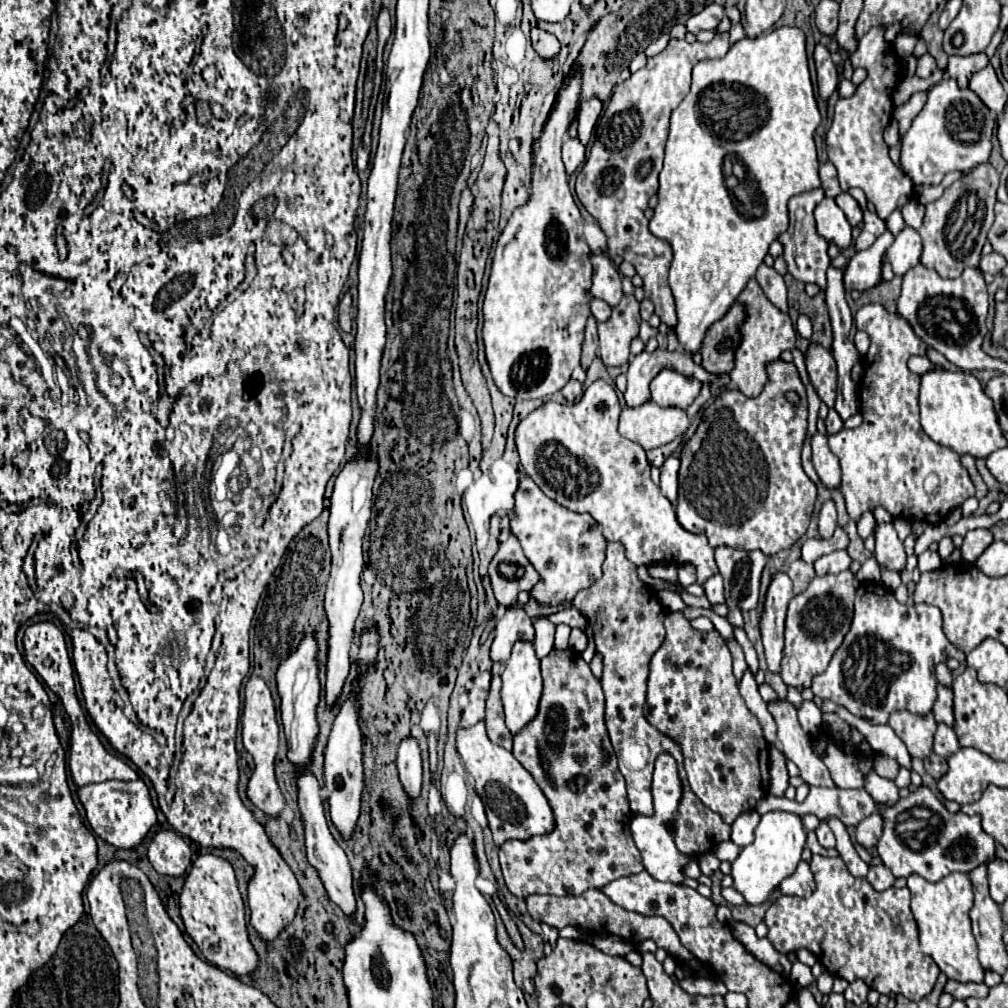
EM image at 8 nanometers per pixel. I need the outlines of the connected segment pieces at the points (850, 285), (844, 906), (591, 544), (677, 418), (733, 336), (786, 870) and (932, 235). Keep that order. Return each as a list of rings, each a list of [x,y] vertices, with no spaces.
[[[887,230],[885,234],[881,234],[875,240],[875,244],[871,248],[857,252],[857,256],[853,256],[849,260],[849,266],[845,272],[847,292],[851,292],[851,290],[863,292],[863,290],[871,290],[871,288],[883,284],[881,256],[891,246],[891,242],[893,242],[893,234]]]
[[[813,856],[811,860],[811,872],[817,882],[817,890],[809,898],[797,898],[797,896],[779,896],[775,904],[767,910],[765,922],[769,926],[769,942],[773,948],[781,954],[795,952],[795,950],[809,950],[817,962],[831,974],[845,978],[847,982],[853,982],[861,978],[869,988],[881,992],[881,994],[903,994],[909,1000],[921,1000],[931,990],[939,976],[937,964],[921,954],[919,942],[917,942],[917,924],[913,922],[913,914],[909,910],[909,890],[907,888],[889,888],[885,892],[873,890],[873,886],[867,882],[867,878],[857,878],[847,872],[845,862],[835,856]]]
[[[523,476],[509,518],[511,530],[519,538],[525,556],[541,574],[541,582],[531,590],[533,600],[539,600],[545,606],[557,606],[573,600],[579,590],[589,588],[601,578],[607,542],[601,534],[601,526],[597,526],[589,514],[565,510],[561,504],[545,496],[529,476]]]
[[[645,402],[639,408],[625,406],[621,412],[621,420],[619,420],[619,434],[629,438],[631,442],[641,444],[645,450],[653,450],[653,448],[659,448],[663,444],[669,444],[671,440],[681,436],[687,428],[689,428],[689,418],[683,410],[677,410],[677,408],[665,410],[665,408],[657,406],[655,402]]]
[[[735,302],[733,308],[717,322],[717,326],[709,328],[705,342],[701,346],[703,368],[709,372],[731,372],[735,366],[735,352],[741,344],[741,324],[745,320],[745,304]]]
[[[767,812],[761,816],[755,828],[755,840],[745,846],[739,858],[731,864],[731,876],[735,880],[735,888],[745,896],[749,904],[763,904],[769,894],[781,884],[783,878],[791,876],[801,860],[801,852],[805,848],[807,832],[803,828],[801,816],[791,812]]]
[[[981,164],[973,172],[965,174],[961,180],[953,182],[939,200],[927,204],[923,226],[919,228],[919,234],[923,238],[923,254],[921,264],[925,268],[935,270],[941,278],[957,278],[965,268],[979,268],[981,260],[981,248],[987,242],[987,232],[995,220],[993,206],[997,202],[997,186],[999,186],[999,174],[991,164]]]

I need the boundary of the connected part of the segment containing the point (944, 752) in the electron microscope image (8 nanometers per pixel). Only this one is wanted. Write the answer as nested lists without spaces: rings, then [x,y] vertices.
[[[937,726],[937,732],[935,732],[935,746],[933,746],[933,752],[943,756],[943,758],[949,758],[951,754],[955,754],[959,750],[959,742],[957,742],[957,736],[953,732],[951,726]]]

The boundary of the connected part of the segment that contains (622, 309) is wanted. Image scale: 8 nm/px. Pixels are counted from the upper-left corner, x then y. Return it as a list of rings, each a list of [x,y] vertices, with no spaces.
[[[623,296],[613,308],[611,318],[597,322],[599,358],[605,366],[623,366],[629,360],[629,344],[639,334],[639,302],[635,296]]]

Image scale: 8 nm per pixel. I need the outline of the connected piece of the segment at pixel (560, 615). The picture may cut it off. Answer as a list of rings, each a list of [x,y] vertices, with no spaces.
[[[569,606],[569,608],[563,608],[559,612],[549,614],[547,620],[553,622],[555,625],[569,624],[573,628],[581,628],[581,630],[586,631],[587,620],[581,616],[581,612],[575,606]]]

